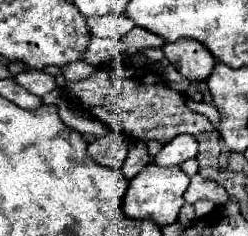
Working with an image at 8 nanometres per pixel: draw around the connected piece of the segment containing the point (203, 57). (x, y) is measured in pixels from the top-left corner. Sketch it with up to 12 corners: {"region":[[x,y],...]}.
{"region":[[192,39],[166,43],[162,51],[192,83],[206,81],[214,55]]}

